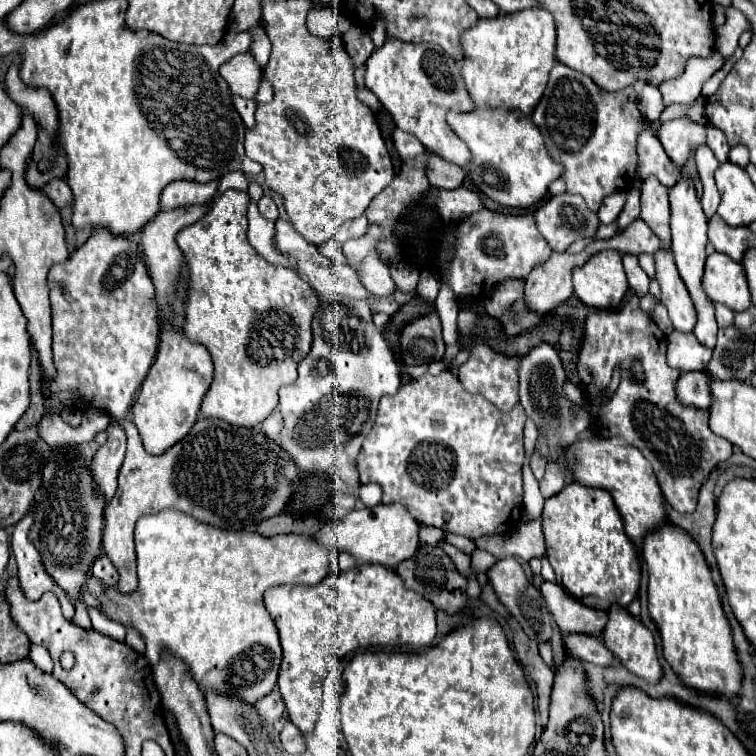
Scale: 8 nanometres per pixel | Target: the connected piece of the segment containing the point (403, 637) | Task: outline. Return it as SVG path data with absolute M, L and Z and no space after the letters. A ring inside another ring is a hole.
M355 565L349 571L327 575L321 583L311 587L271 587L265 593L265 607L277 625L283 647L283 663L277 681L279 689L255 703L257 715L271 727L277 725L287 705L291 721L303 733L309 733L321 709L323 681L333 667L341 669L339 659L347 653L377 645L409 645L419 649L429 647L435 639L435 605L407 589L399 575L387 567Z

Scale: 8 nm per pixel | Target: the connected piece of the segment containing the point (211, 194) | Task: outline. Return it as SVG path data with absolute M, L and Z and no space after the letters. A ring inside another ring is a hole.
M217 181L211 183L171 183L171 187L163 189L161 209L173 211L177 207L191 205L209 205L217 195Z

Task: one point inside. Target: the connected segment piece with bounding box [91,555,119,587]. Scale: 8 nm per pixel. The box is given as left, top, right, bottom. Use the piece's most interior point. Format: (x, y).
(103, 570)

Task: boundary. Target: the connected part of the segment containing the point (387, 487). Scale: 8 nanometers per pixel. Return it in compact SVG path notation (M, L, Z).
M441 371L435 377L425 373L401 385L395 395L381 399L375 425L363 441L357 459L361 483L381 485L383 503L405 505L421 525L433 525L471 541L483 535L509 533L517 529L523 511L521 467L525 461L525 417L521 405L515 405L509 413L501 413L481 395L469 395L453 371Z

